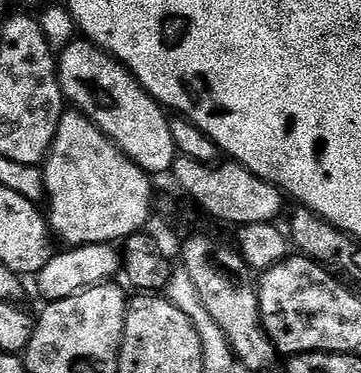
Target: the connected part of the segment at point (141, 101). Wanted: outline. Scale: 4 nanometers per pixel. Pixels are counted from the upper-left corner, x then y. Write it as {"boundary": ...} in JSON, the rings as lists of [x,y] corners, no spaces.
{"boundary":[[[73,40],[59,51],[56,75],[65,99],[149,176],[167,175],[178,151],[170,136],[169,115],[151,98],[132,71],[117,58],[87,40]]]}

